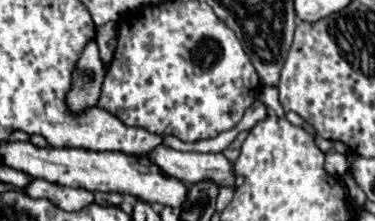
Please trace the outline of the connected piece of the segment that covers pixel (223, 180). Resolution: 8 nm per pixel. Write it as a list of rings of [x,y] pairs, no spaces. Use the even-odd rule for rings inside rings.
[[[157,146],[149,158],[169,176],[183,180],[185,184],[195,184],[211,178],[219,186],[229,186],[235,190],[235,170],[233,164],[223,154],[199,154],[199,152],[177,152],[169,146]]]

